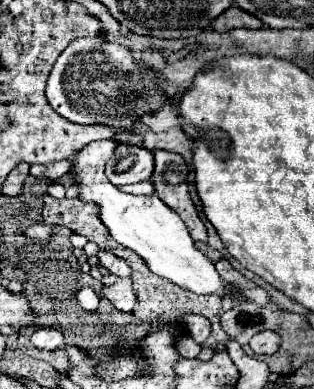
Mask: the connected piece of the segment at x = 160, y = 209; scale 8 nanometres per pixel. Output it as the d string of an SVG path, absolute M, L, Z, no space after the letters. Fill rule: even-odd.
M96 141L82 147L72 157L72 169L74 175L72 183L78 185L78 197L86 203L94 203L100 209L100 219L110 231L110 235L124 247L138 253L152 273L192 291L198 295L212 295L212 293L224 293L224 297L236 299L236 291L230 285L224 285L222 277L218 277L214 263L202 255L184 225L184 221L156 195L126 195L116 185L112 185L104 175L104 165L110 159L110 155L116 149L116 141Z

